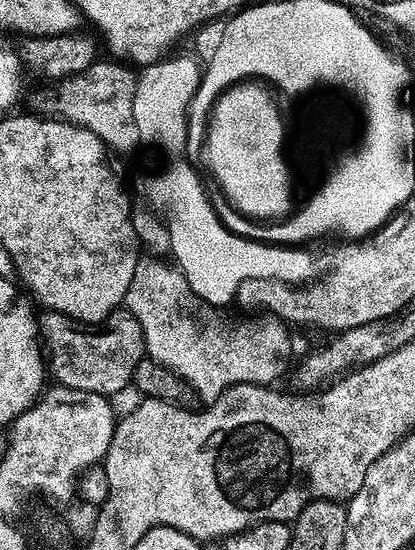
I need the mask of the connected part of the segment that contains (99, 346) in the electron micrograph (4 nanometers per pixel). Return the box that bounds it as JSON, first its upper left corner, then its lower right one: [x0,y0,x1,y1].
[37,308,147,396]

